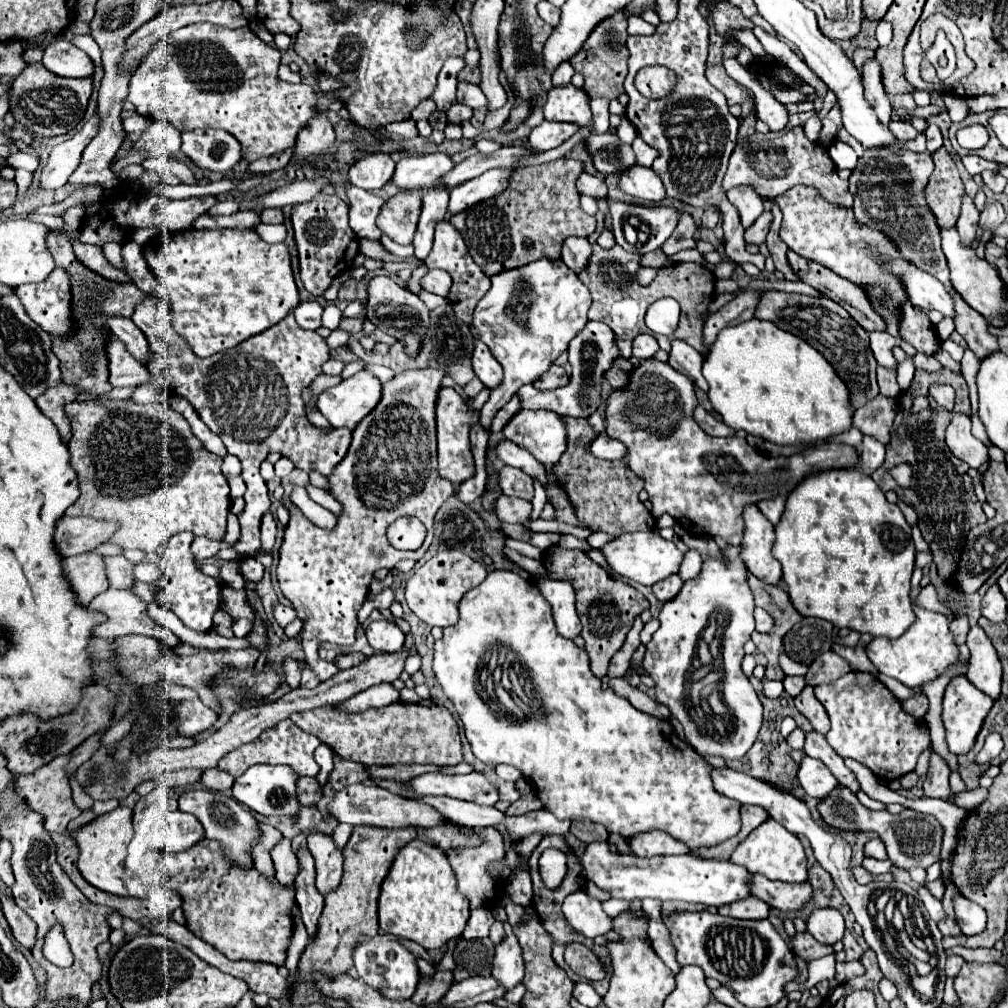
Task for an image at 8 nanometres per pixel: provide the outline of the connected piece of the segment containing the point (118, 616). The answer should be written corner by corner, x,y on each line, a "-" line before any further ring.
106,589
104,593
100,593
98,597
94,597
94,601
90,601
90,605
86,607
90,611
100,611
106,615
106,621
94,627
94,635
102,637
102,639
116,639
120,635
130,635
130,633
138,633
138,635
148,635
148,637
156,637
166,649
174,649
180,645
180,639
166,627
154,623
148,615
146,615
146,603
136,597
132,591
120,591
120,589

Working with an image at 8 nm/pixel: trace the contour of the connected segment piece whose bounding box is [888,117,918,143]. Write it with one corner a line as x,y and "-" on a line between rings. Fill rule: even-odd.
892,117
888,129
890,129
902,143
906,143
906,141
910,141
910,139
914,139
914,137
918,135
918,131
916,131
908,121
902,121
902,119
898,119
898,117

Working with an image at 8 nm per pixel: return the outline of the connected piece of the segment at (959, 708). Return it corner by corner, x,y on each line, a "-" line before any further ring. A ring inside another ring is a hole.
958,675
948,683
946,693
944,693
942,721
944,721
944,727
946,727
946,743
948,743
948,749
952,753
960,755
960,753
968,753
972,749
984,717
992,709
992,703
994,703
994,699
986,697
986,693
982,693
980,689
970,685
970,681
964,675

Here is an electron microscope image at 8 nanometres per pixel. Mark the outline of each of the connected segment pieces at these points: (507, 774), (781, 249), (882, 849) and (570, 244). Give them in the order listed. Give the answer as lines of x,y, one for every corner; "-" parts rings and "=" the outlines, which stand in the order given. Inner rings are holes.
498,765
496,767
496,775
504,781
516,781
522,777
522,773
516,769
516,767
510,767
510,765
=
774,199
770,201
770,205
772,205
772,215
774,215
772,227
770,227
770,233
768,233
768,239
766,239
770,257
774,259
776,269
782,271
788,281
798,281
798,277
792,273
792,269
790,269
790,265
788,265
788,261
786,261
786,251
788,251
788,247
786,247
786,243
778,237
778,229
780,229
780,221
782,221
782,211
778,209
778,203
776,203
=
870,839
870,841
864,845
864,853
866,853
868,857
876,857
876,859
888,859
886,845
882,845
882,839
=
568,237
562,243
562,261
576,273
586,267
590,253
590,241
584,237

